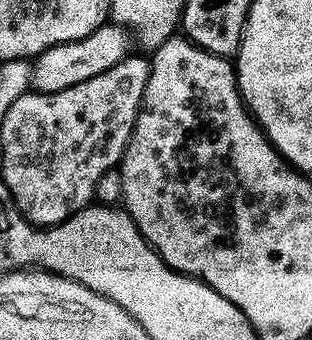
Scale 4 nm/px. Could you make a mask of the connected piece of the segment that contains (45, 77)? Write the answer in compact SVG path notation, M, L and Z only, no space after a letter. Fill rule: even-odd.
M107 22L92 34L88 34L88 38L64 42L44 50L33 61L30 70L30 83L33 91L68 90L68 86L76 86L76 82L88 82L88 78L96 78L96 74L104 74L104 70L112 70L116 62L131 55L130 40L132 44L131 33L122 25Z

